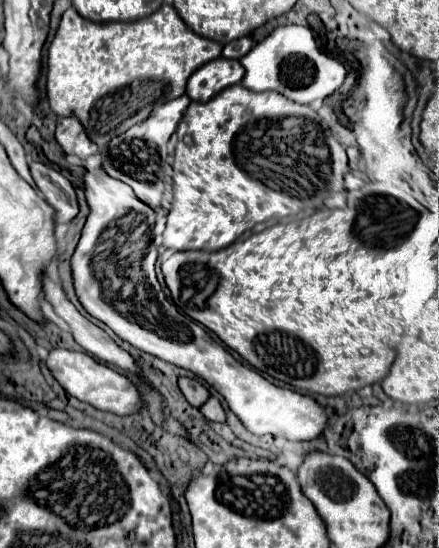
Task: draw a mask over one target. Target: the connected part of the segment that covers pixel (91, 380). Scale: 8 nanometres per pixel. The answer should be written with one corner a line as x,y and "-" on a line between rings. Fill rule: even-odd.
64,348
50,350
50,354
46,358
46,366
50,368
52,376
60,382
60,386
70,396
74,396
80,402
86,402
98,410
106,410
106,412
112,412
118,416
126,416
126,414
132,414
140,402
136,386
126,376
110,370
104,364
98,364
92,356
88,356
84,352
72,352
72,350
64,350

